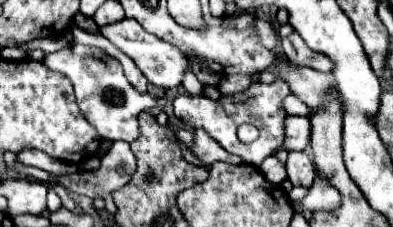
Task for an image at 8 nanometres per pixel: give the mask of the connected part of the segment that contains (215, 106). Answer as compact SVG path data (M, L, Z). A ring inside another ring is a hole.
M275 79L271 85L265 83L253 83L247 91L235 93L235 95L221 95L217 101L207 99L205 95L195 97L195 95L179 95L173 101L175 115L189 127L203 127L215 141L223 145L233 155L239 155L245 163L249 165L259 165L265 157L269 157L277 147L281 147L285 139L285 107L283 101L289 95L289 87L283 79ZM243 123L253 123L259 129L259 139L253 143L241 143L237 139L237 127Z

